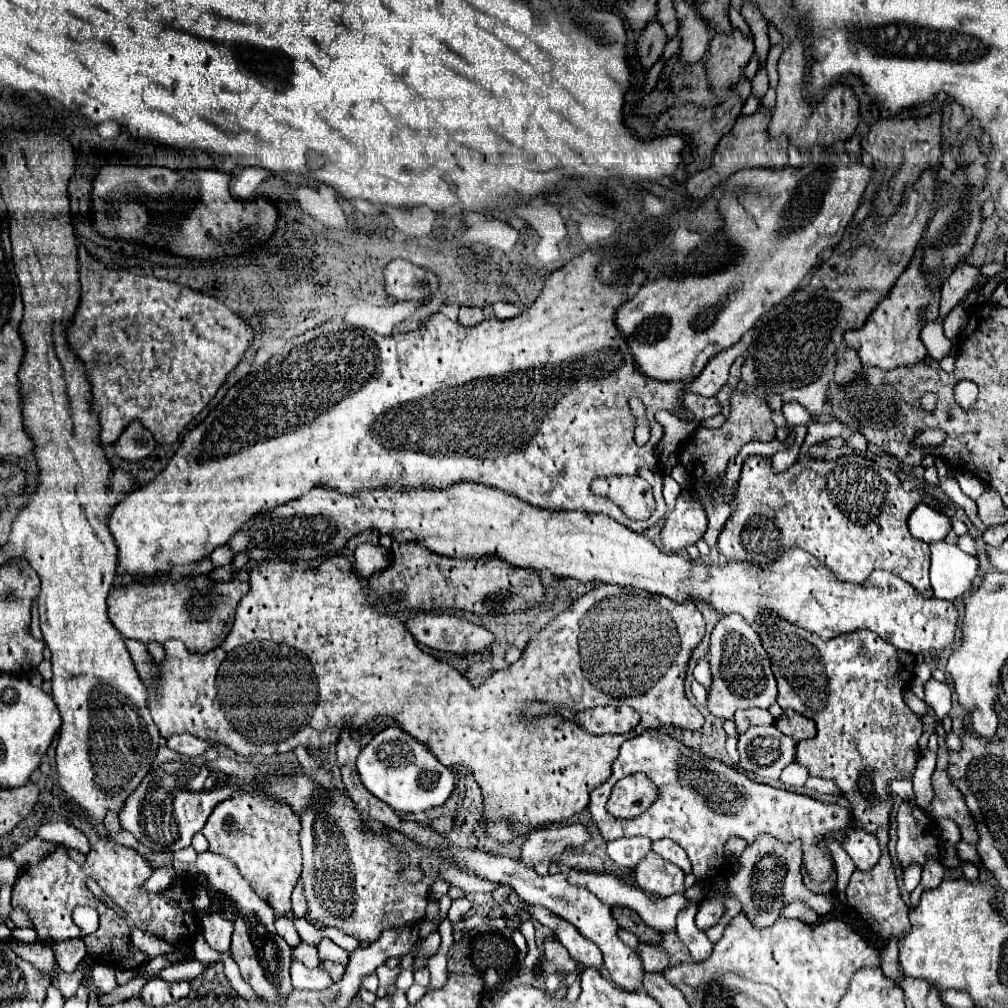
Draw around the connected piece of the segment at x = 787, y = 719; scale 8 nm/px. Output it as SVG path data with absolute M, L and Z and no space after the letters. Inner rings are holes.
M786 710L784 716L780 720L776 720L776 726L786 736L790 736L794 742L810 739L816 735L814 721L800 714L796 714L794 710Z

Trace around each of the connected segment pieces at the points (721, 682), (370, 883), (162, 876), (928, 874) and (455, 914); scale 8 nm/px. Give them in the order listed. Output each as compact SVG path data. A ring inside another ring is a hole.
M728 614L724 618L718 620L718 624L712 630L710 636L710 670L712 670L712 688L708 690L708 710L718 716L718 718L732 718L736 710L740 708L770 708L776 698L778 698L778 690L776 690L776 680L774 674L770 670L770 660L760 644L760 638L756 634L756 630L744 620L740 618L740 614Z
M330 788L330 794L332 794L330 806L308 810L300 816L302 818L300 846L302 846L302 858L304 858L302 884L304 884L304 896L308 902L306 914L314 922L320 922L322 926L340 928L344 934L354 936L356 940L376 940L388 928L422 922L426 914L426 904L428 904L428 888L438 878L438 864L424 862L424 866L420 868L426 874L426 878L420 882L402 880L400 870L412 860L408 856L404 858L398 856L392 850L386 834L378 834L378 832L384 832L382 824L364 820L356 812L352 800L348 800L344 794L336 792L334 788Z
M172 867L156 869L151 877L146 881L144 889L147 892L161 893L172 884L176 877L176 873Z
M928 860L924 864L924 870L922 870L920 886L924 890L928 890L928 888L934 888L934 886L940 886L942 880L944 880L944 866L938 860Z
M466 898L454 900L454 902L452 902L452 906L450 906L450 912L448 912L448 920L450 920L452 924L460 922L460 920L466 916L466 912L468 912L470 908L472 908L472 904L470 904Z

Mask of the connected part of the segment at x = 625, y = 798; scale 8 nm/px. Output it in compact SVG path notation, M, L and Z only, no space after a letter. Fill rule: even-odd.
M632 774L616 782L608 798L608 812L616 818L634 818L642 814L654 800L656 786L644 774Z

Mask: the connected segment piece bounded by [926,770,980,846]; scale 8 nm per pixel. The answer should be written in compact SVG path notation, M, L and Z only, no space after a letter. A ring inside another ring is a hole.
M936 770L932 776L932 786L934 786L936 796L934 796L932 804L926 808L926 812L932 814L932 818L936 818L936 820L938 818L954 820L962 832L962 840L976 846L980 840L978 830L976 830L976 822L970 816L970 810L966 808L964 796L948 778L948 772Z

